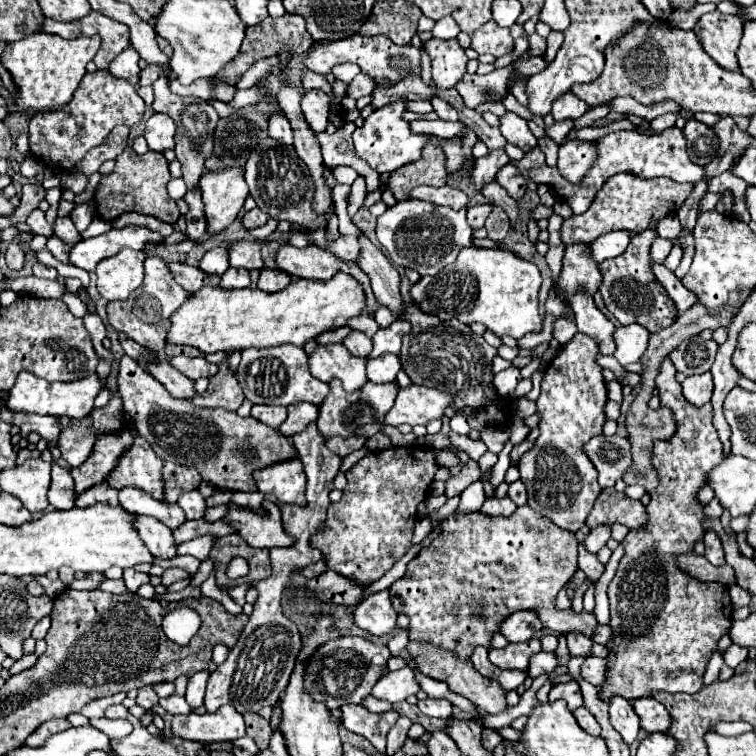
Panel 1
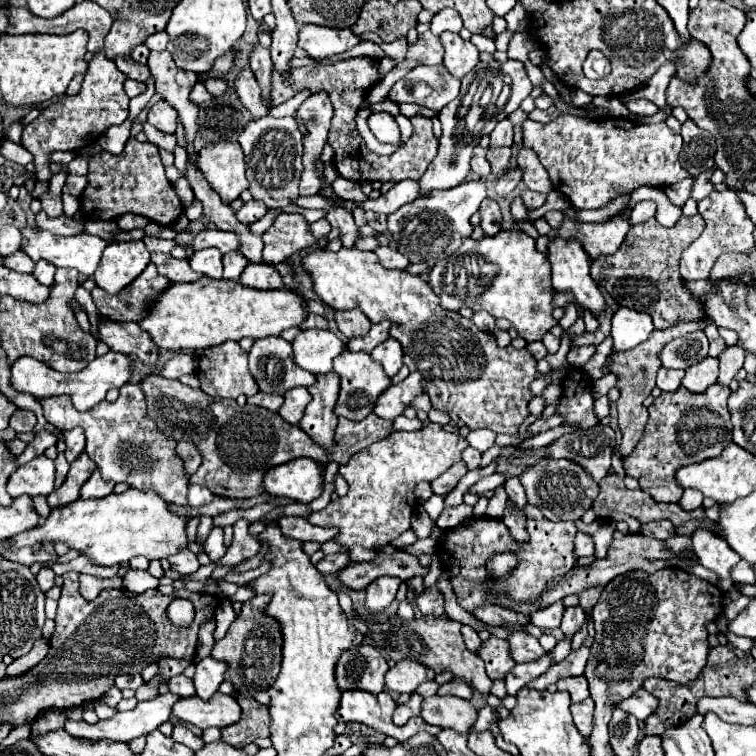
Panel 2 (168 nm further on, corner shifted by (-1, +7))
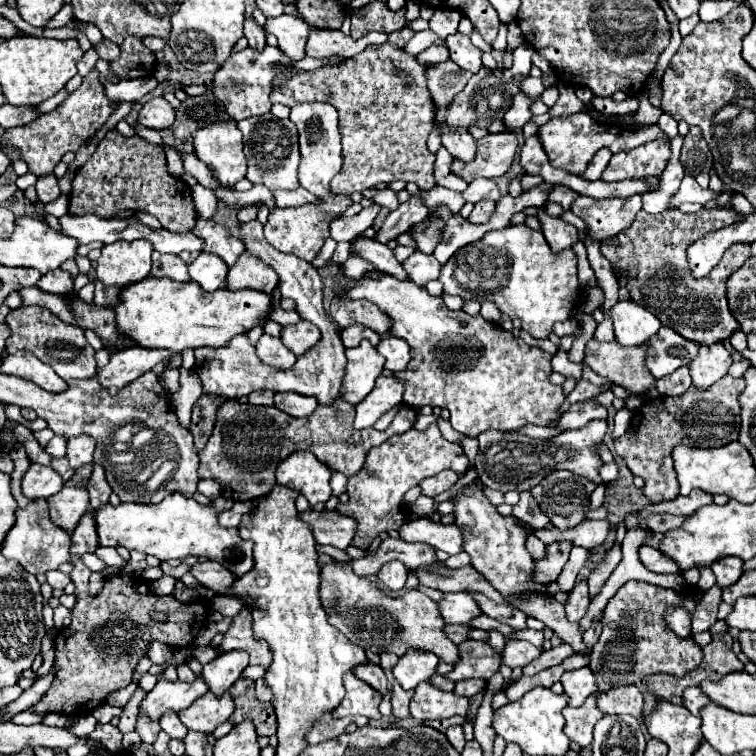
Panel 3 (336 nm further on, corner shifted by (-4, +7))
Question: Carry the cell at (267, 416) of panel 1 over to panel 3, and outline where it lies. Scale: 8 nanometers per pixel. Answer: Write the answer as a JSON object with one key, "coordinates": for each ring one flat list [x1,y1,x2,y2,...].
{"coordinates":[[258,390,258,392,252,392,248,398,250,398,250,404,274,406,274,392,272,390]]}

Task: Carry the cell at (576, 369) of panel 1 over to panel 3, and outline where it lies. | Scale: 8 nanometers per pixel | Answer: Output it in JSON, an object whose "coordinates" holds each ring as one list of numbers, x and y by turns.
{"coordinates":[[556,470,548,474,538,486,530,488,530,492,550,522,560,530,568,530,586,518,590,494,594,488,596,484,582,476]]}

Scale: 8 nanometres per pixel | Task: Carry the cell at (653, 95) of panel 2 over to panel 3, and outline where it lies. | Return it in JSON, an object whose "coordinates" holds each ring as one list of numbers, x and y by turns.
{"coordinates":[[663,112,657,124,659,125,660,128,662,128,662,130,664,130,664,132,666,132,669,139,672,139,679,135,678,122,671,115]]}

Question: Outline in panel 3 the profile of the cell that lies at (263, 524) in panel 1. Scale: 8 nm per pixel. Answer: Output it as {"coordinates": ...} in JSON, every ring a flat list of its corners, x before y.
{"coordinates":[[308,512,304,514,304,520,312,526,318,544,330,544,340,550,350,546,356,532,356,522,338,512]]}

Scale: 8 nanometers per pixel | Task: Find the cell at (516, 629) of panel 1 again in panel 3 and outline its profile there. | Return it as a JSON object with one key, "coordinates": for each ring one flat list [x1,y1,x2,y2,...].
{"coordinates":[[466,592,444,594,444,598,438,604,446,624,470,624,480,614,478,602,474,602,474,598]]}

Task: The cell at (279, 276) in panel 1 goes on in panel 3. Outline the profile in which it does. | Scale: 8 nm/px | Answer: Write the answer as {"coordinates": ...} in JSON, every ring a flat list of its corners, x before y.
{"coordinates":[[242,254,238,264,234,264,226,276,226,288,242,290,252,288,258,292,270,294,278,284,278,274,250,254]]}

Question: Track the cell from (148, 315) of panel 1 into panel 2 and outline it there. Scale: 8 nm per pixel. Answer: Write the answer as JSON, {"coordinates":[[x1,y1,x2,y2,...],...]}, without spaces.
{"coordinates":[[149,264,141,274,139,280,133,280,123,292,119,294,107,294,101,288,95,288,91,292,93,302,99,310,99,314,111,318,111,320,123,320,123,322,137,322,147,312,151,302,169,286,169,280,161,276,155,268,155,264]]}

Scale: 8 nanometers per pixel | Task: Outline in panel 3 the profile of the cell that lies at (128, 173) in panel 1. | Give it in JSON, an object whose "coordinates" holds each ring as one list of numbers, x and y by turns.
{"coordinates":[[110,130,92,158,76,172,68,212,114,218,120,210,148,212,170,232,188,232,196,222,190,186,168,174,164,152,140,136,126,138,118,130]]}

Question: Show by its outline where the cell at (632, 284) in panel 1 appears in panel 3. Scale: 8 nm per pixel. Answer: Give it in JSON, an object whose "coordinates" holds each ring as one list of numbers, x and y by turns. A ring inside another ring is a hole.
{"coordinates":[[702,208,698,214,682,214,680,210,666,210,662,214,638,212,634,224,616,238,604,240,602,256,612,264,612,270,626,278,630,300,650,310,664,326,698,344,714,344,730,338,738,330,738,322,728,310,726,280,750,258,750,244,732,244,718,266,706,278,690,276,686,262,686,248,710,230,730,226,740,216,726,208],[660,274,660,278,656,278]]}

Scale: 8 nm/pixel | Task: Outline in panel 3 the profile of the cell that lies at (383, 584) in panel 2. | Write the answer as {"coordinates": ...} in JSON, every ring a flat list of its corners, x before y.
{"coordinates":[[398,560,384,564,380,568,380,572,376,574,378,582,390,592,400,592,404,588,404,584,406,584,406,576,408,576,408,568]]}

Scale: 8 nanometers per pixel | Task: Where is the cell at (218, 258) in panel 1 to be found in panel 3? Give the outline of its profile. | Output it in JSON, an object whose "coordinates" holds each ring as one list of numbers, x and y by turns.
{"coordinates":[[202,252,190,266,188,266,190,278,202,286,206,292,214,292,224,286,228,266,220,256,214,256,210,252]]}

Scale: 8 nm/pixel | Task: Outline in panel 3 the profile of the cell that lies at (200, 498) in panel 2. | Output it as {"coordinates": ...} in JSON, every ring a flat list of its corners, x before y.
{"coordinates":[[200,480,198,482,198,492,208,496,210,500,214,500,214,498,220,496,220,484,216,480]]}

